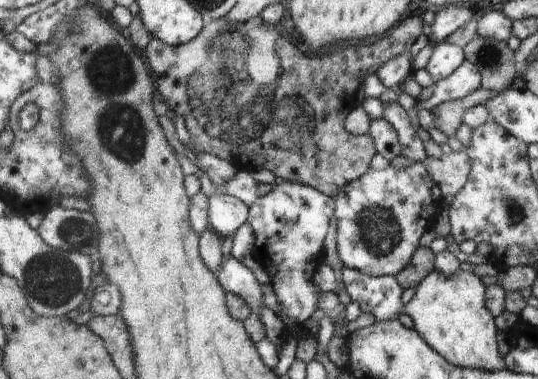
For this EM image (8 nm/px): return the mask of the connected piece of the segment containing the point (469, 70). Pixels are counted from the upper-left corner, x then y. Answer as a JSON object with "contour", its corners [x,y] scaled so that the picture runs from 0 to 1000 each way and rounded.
{"contour":[[[862,158],[833,203],[807,219],[805,230],[799,261],[775,266],[775,288],[803,293],[820,272],[857,264],[894,230],[894,193],[879,164]]]}

